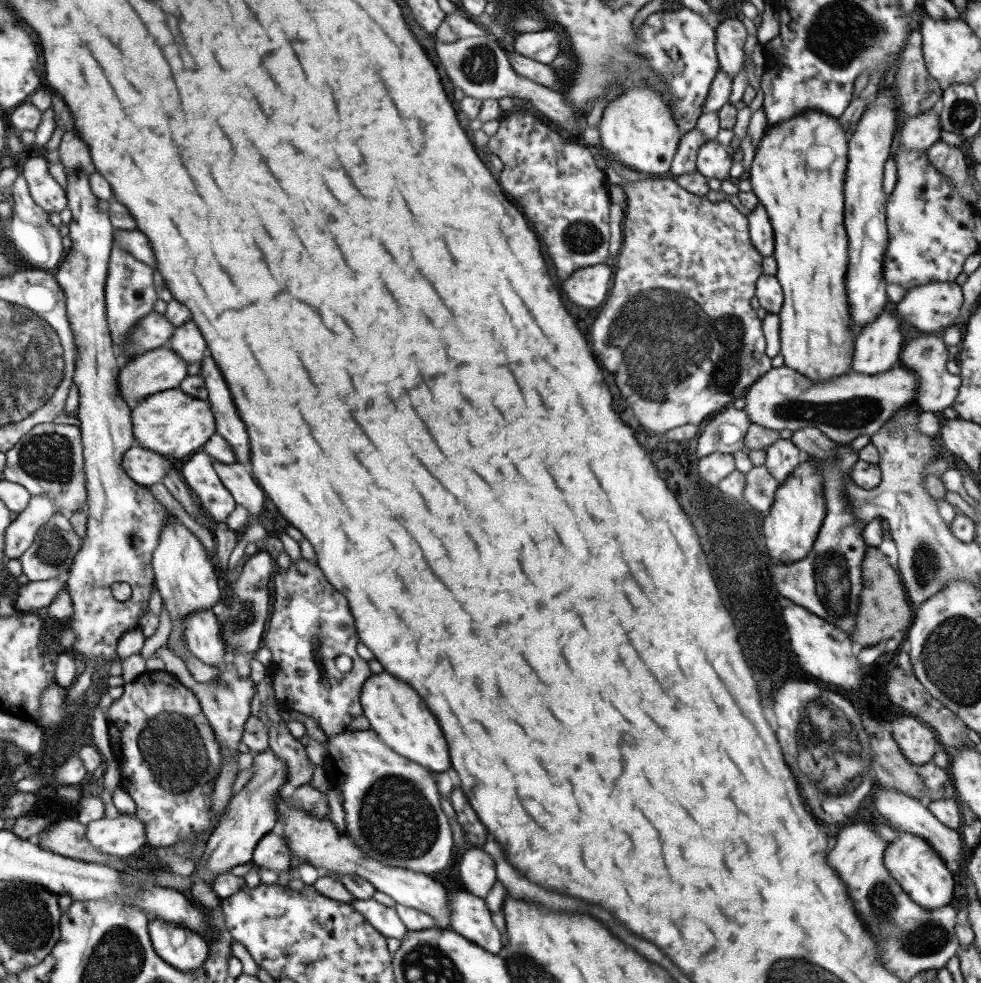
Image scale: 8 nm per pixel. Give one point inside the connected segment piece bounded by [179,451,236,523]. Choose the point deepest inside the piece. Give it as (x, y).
(201, 480)

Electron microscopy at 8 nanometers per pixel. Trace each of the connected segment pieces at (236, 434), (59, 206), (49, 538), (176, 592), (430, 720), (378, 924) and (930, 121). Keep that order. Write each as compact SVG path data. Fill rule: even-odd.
M211 358L200 362L201 377L205 383L206 400L215 416L215 433L222 436L237 458L237 463L249 464L249 440L241 418L237 416L227 384Z
M29 158L23 162L20 175L25 179L35 205L49 213L59 213L66 208L66 192L51 177L45 159Z
M65 512L53 514L47 523L37 529L33 542L28 546L27 551L17 559L21 563L22 574L27 576L29 582L56 578L57 575L71 567L73 557L79 551L80 540L71 527Z
M167 512L167 521L159 531L157 546L153 549L150 561L153 575L153 586L159 592L162 605L171 621L171 632L168 637L171 649L179 651L182 663L187 661L187 646L182 642L180 633L182 620L195 611L210 609L219 600L219 584L214 567L207 552L199 540L171 513Z
M387 672L370 674L362 686L359 696L362 715L367 718L369 728L379 736L379 740L385 746L397 752L399 756L404 756L407 760L431 770L431 773L447 772L451 768L443 734L435 718L425 708L425 704L415 694L413 688L395 680Z
M372 898L367 900L354 899L347 903L353 909L359 911L365 918L365 921L385 938L401 940L402 936L405 936L405 932L408 931L393 908L383 906Z
M931 111L911 116L899 130L899 148L906 150L927 150L940 141L940 119Z

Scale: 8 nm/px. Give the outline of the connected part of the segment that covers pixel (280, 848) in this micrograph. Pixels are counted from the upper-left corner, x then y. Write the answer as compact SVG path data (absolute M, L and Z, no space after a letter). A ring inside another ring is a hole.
M265 833L253 848L251 861L257 867L265 867L273 872L289 870L290 852L285 839L279 834Z

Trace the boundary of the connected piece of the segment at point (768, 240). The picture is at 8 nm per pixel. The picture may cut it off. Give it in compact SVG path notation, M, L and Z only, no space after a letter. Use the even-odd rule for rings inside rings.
M761 204L757 205L746 215L748 221L748 235L753 248L762 257L772 256L774 238L769 218Z

